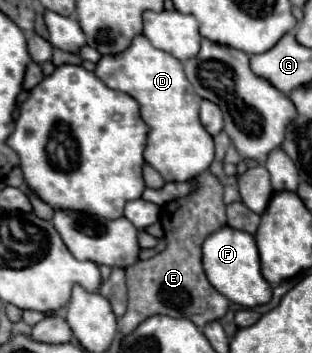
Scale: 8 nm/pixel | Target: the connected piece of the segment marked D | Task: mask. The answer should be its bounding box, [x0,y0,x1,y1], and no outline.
[95,35,215,181]

